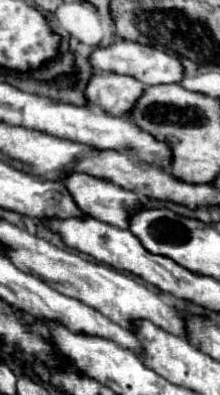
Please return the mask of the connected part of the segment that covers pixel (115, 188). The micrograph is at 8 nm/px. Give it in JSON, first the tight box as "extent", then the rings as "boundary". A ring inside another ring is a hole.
{"extent":[59,173,141,229],"boundary":[[[67,173],[59,183],[71,193],[83,213],[121,229],[127,229],[129,213],[141,205],[141,199],[133,191],[87,173]]]}

